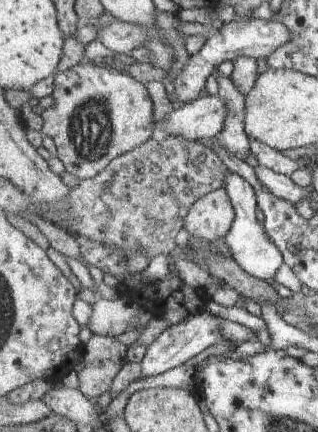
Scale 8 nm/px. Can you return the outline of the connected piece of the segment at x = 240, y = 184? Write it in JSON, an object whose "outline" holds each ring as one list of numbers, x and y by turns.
{"outline":[[229,172,223,188,227,191,236,210,234,225,225,238,234,256,233,259,241,265,243,270,261,280,274,279,279,269,284,265,284,258,275,243,269,239,264,227,261,227,257,221,258,198,254,186,250,185,248,180,241,175]]}

